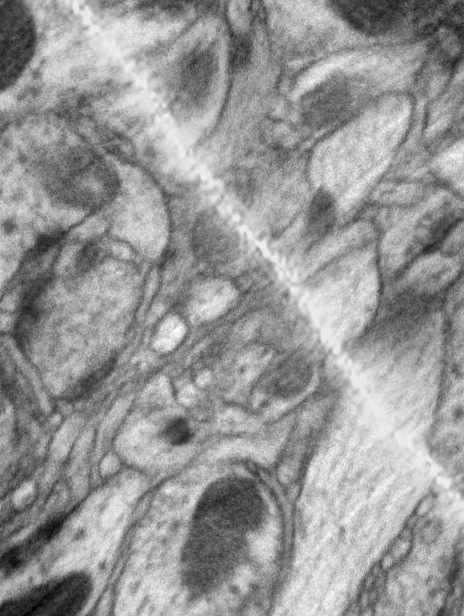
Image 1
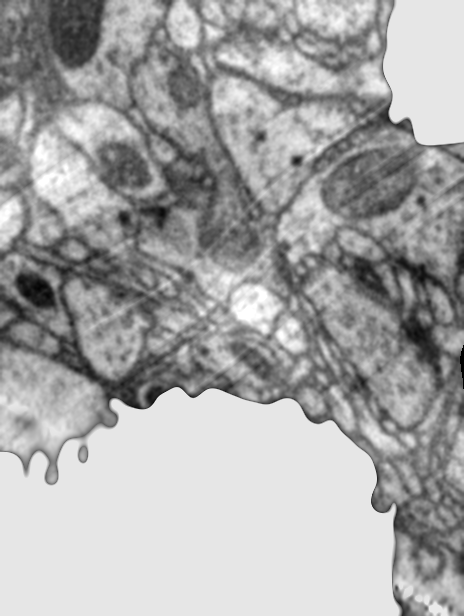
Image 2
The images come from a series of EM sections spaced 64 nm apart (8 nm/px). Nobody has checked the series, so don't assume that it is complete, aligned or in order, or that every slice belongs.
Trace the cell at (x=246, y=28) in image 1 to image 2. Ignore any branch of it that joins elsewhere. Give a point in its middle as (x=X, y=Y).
(x=182, y=26)

